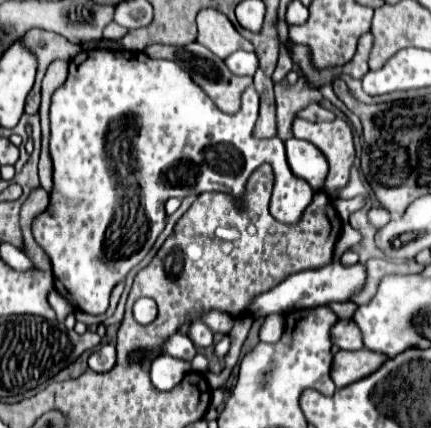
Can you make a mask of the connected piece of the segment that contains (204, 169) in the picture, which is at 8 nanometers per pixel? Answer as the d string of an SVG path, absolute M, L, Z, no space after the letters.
M83 50L81 54L77 54L71 62L69 62L69 76L65 80L65 84L61 88L55 90L53 98L51 98L51 158L53 158L53 194L51 194L51 208L41 212L35 222L33 222L33 238L35 242L45 250L45 254L49 256L51 264L53 264L53 276L55 276L55 290L61 296L67 296L69 302L91 315L103 314L108 306L111 290L125 280L125 276L129 274L129 270L133 266L137 266L153 248L157 236L163 232L165 228L165 202L169 198L185 198L191 194L203 194L203 192L225 192L231 194L235 198L235 204L239 210L245 208L243 196L245 196L245 184L247 178L261 166L261 164L271 164L275 177L275 183L278 183L278 193L273 193L270 202L270 212L272 216L281 223L291 224L297 222L303 214L303 208L311 202L313 198L313 188L303 180L297 178L285 158L285 146L283 140L275 138L257 138L253 136L255 130L255 122L259 116L259 94L255 90L255 86L247 86L241 98L241 108L235 114L225 114L221 112L213 100L191 80L191 76L179 68L175 62L171 60L153 60L143 52L113 52L113 50Z

